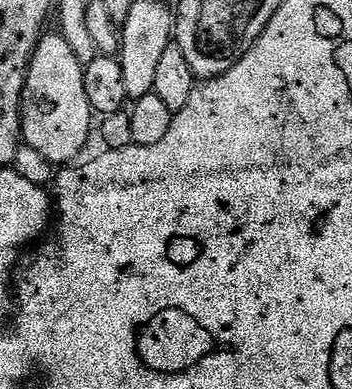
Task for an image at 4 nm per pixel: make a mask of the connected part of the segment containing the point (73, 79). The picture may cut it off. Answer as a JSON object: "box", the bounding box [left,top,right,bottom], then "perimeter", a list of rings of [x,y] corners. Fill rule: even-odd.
{"box":[21,33,95,165],"perimeter":[[[60,33],[42,34],[39,45],[29,62],[29,72],[25,82],[25,92],[21,98],[21,138],[24,146],[35,149],[35,153],[43,153],[47,161],[54,165],[69,165],[85,147],[89,139],[89,130],[93,127],[95,113],[87,101],[85,88],[85,69],[67,41]]]}

